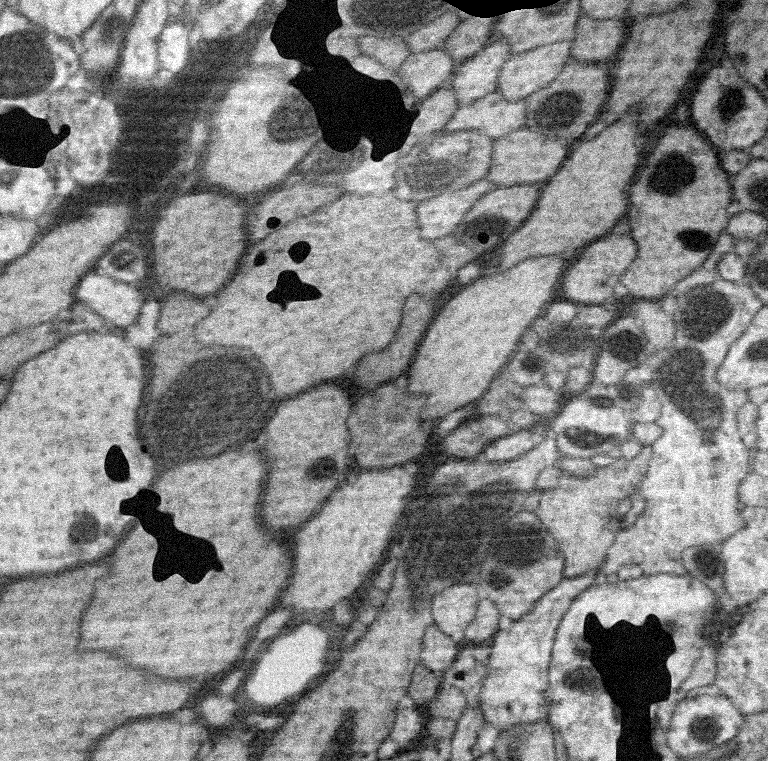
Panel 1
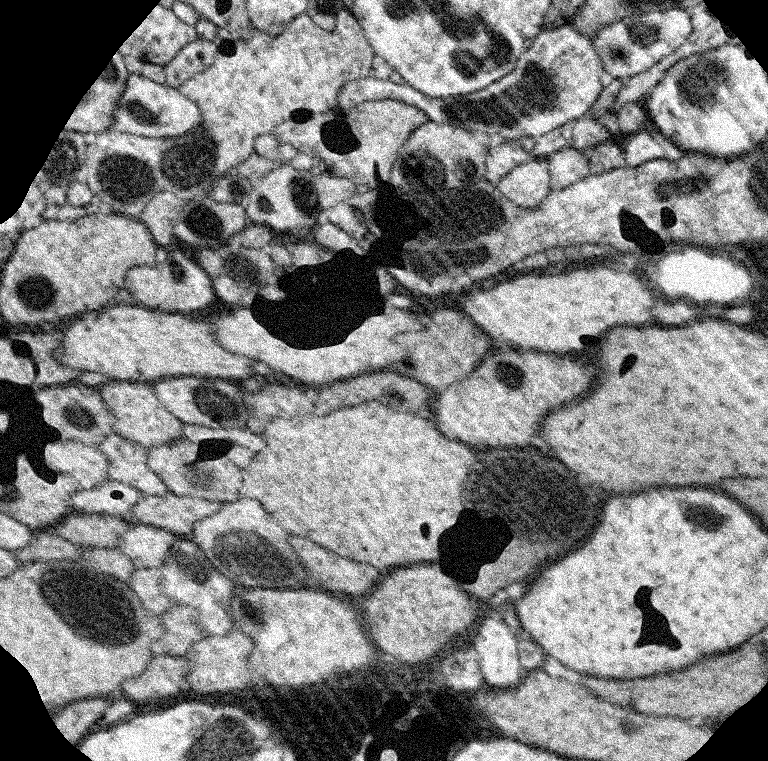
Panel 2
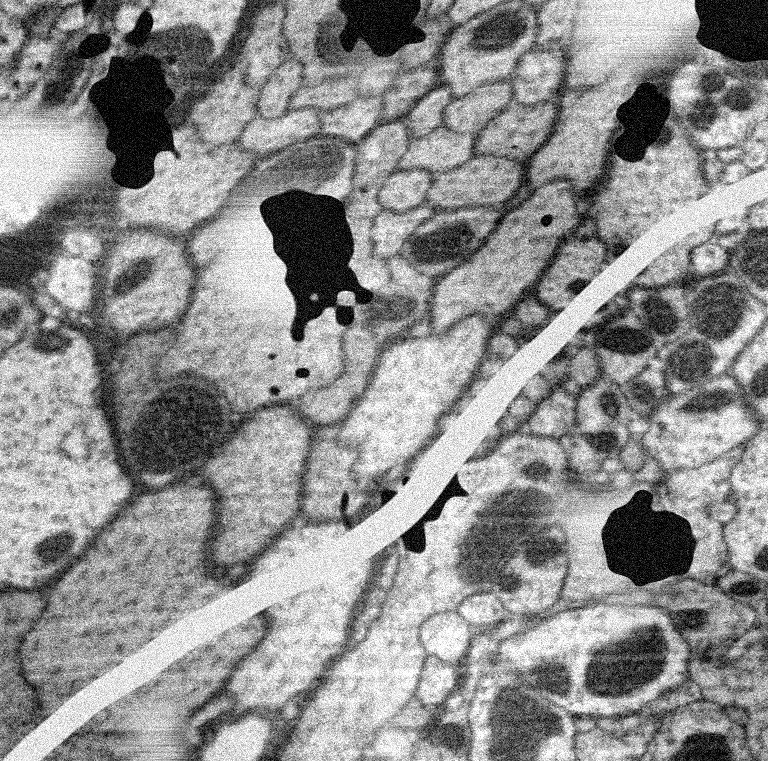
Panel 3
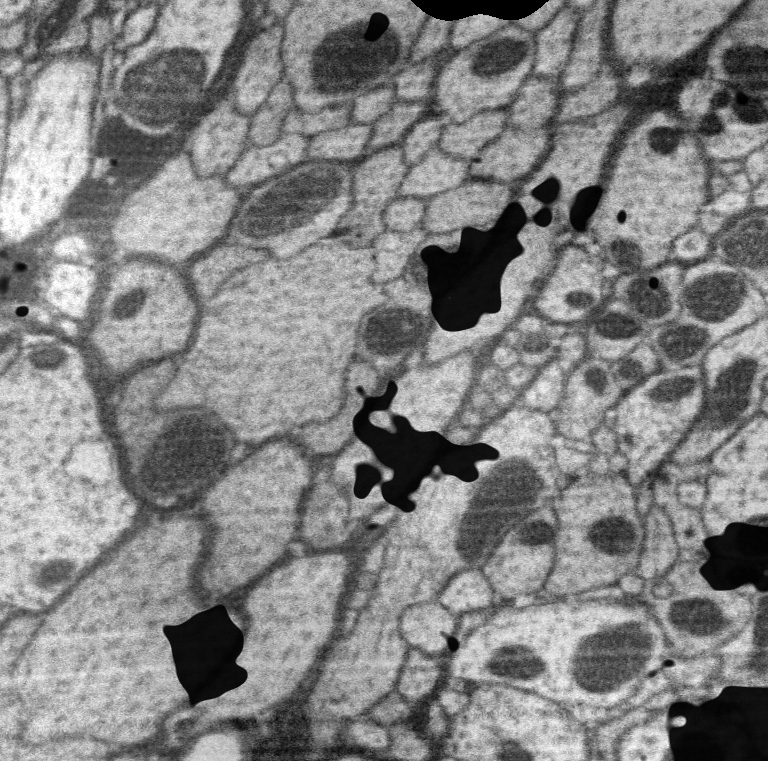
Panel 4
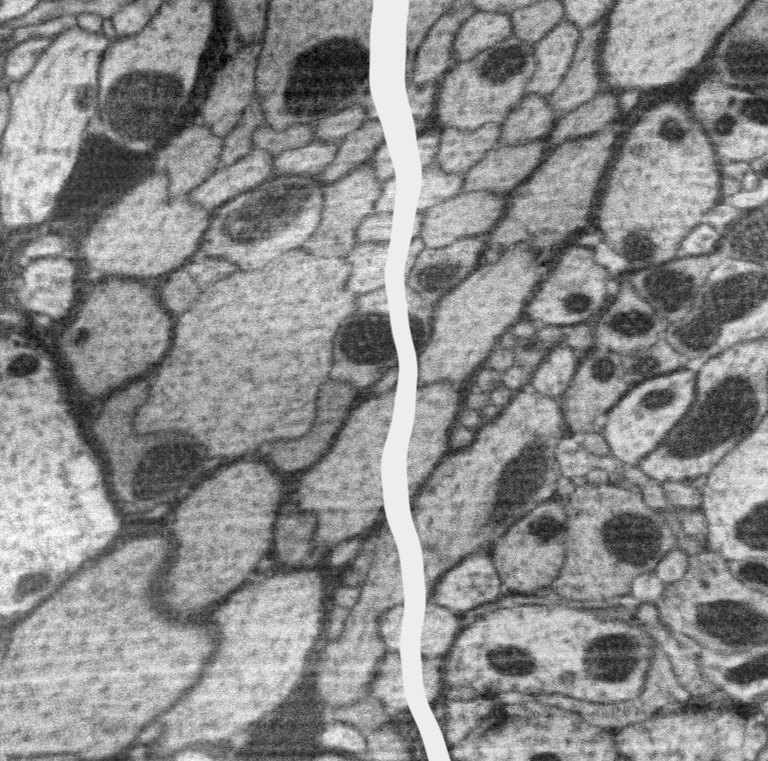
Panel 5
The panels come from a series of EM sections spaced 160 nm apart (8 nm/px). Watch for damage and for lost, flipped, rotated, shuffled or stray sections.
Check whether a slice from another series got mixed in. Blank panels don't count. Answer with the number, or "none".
none

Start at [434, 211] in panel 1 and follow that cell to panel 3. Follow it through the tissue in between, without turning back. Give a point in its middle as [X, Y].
[391, 229]

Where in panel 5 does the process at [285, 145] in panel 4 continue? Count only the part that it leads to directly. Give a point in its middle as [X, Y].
[227, 182]

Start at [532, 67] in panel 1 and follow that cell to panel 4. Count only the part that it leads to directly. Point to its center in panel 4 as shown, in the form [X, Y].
[466, 141]

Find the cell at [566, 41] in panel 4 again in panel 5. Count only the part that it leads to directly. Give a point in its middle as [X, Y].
[555, 52]

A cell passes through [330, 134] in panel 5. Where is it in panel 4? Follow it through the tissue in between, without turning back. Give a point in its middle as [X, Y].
[366, 109]

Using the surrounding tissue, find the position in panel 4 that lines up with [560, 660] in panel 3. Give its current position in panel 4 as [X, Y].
[552, 651]

